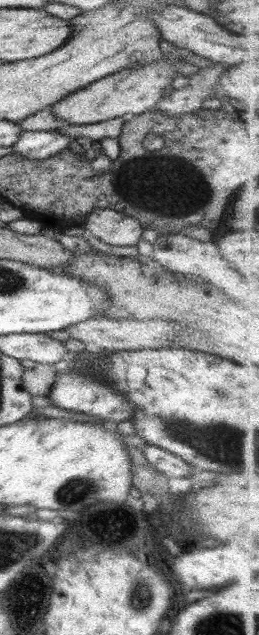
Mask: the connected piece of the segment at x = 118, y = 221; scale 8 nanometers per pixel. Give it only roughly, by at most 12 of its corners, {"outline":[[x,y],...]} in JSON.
{"outline":[[110,208],[90,212],[82,226],[100,241],[136,245],[138,219]]}

